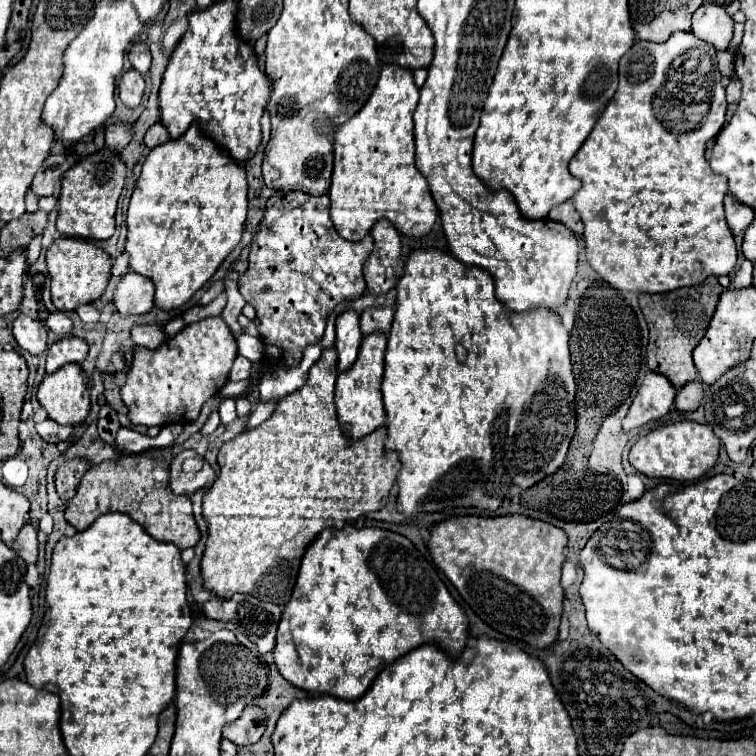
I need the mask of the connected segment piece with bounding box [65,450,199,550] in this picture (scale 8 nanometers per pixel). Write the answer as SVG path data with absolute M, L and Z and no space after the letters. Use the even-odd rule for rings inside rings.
M145 450L141 454L123 454L117 460L105 460L91 466L77 488L75 498L67 504L65 520L77 530L89 528L105 512L123 512L131 516L139 526L159 542L171 542L179 550L193 548L199 542L199 528L193 518L191 500L187 496L177 496L169 488L169 466L161 460L161 450ZM155 470L163 474L161 480L155 478Z

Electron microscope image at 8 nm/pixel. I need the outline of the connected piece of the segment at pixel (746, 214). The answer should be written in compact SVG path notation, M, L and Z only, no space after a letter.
M725 196L725 218L729 230L737 236L755 220L755 210L739 204L739 200L735 200L733 196Z

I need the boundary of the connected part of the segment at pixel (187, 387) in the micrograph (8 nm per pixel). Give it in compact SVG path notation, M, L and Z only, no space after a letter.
M211 316L199 322L187 324L175 338L165 340L157 350L147 350L143 346L137 346L131 372L127 374L127 382L121 388L123 402L129 408L127 418L131 420L131 424L143 424L147 428L175 424L175 422L179 424L193 422L199 416L201 406L211 396L219 394L219 390L227 382L235 356L237 356L237 342L221 316Z

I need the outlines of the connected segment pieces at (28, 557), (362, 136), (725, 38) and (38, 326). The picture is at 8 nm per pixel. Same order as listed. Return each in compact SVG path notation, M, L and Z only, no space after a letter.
M25 524L11 546L27 564L35 564L37 560L37 530L31 524Z
M385 66L377 80L377 86L363 106L349 122L335 130L335 166L333 178L329 188L331 198L331 222L339 236L349 242L363 240L375 222L387 218L399 234L405 234L413 240L425 238L435 220L437 220L437 206L429 192L427 180L415 168L415 140L413 140L413 112L417 108L419 88L413 84L413 72L399 66Z
M703 4L693 14L691 32L713 44L715 50L727 50L733 38L733 18L719 4Z
M19 314L13 322L15 342L29 354L41 354L47 348L47 330L43 322Z

